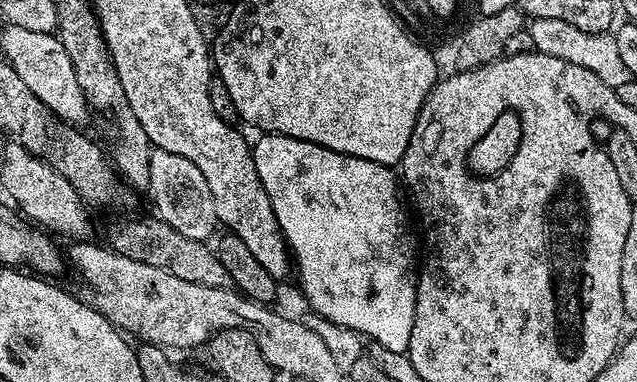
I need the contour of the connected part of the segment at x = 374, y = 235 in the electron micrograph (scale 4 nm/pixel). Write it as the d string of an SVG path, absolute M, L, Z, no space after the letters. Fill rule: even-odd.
M262 133L257 136L258 140L253 140L252 150L254 153L254 164L256 165L256 173L260 177L260 185L264 185L264 193L268 193L268 201L272 201L272 213L276 213L276 221L280 225L280 229L284 233L286 238L286 246L292 256L293 266L296 268L296 275L298 271L298 279L302 282L302 291L306 294L306 299L309 310L314 311L316 314L323 315L330 322L334 322L338 326L347 327L348 330L357 331L362 337L367 340L384 345L384 349L393 349L396 353L407 353L410 349L410 338L412 337L412 321L414 320L414 314L416 313L416 285L418 284L418 271L416 270L416 259L414 263L414 235L410 232L410 227L406 224L406 215L402 212L402 199L398 196L398 187L400 191L400 179L397 174L391 168L380 165L376 161L368 161L367 159L361 159L360 157L352 157L351 155L345 155L344 153L336 153L332 149L327 147L321 147L316 145L312 141L304 141L303 139L297 139L296 137L288 137L287 135L275 135L273 133Z

